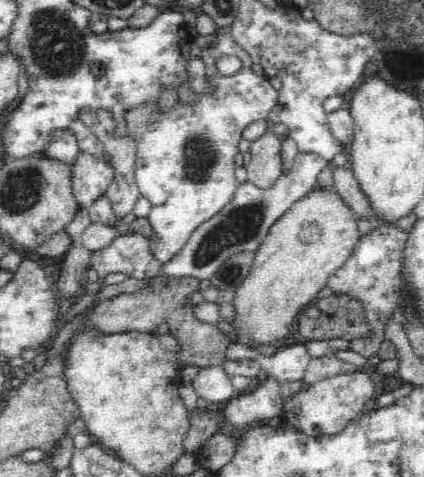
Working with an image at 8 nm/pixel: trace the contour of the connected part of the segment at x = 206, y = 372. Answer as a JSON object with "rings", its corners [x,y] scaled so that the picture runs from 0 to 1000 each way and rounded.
{"rings":[[[479,769],[455,795],[455,813],[467,834],[507,851],[526,841],[540,841],[561,826],[547,807],[547,792],[526,769]]]}

